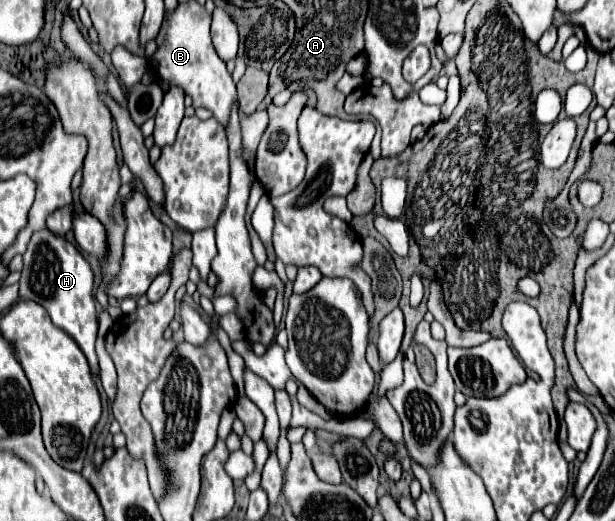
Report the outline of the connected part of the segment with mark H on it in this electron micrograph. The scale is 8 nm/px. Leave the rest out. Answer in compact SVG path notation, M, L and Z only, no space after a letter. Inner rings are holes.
M48 229L36 231L24 253L24 269L20 277L20 297L40 303L52 323L66 331L78 347L84 351L94 376L99 371L98 357L94 351L94 341L98 333L98 313L94 303L94 273L78 249L66 239L54 237Z

